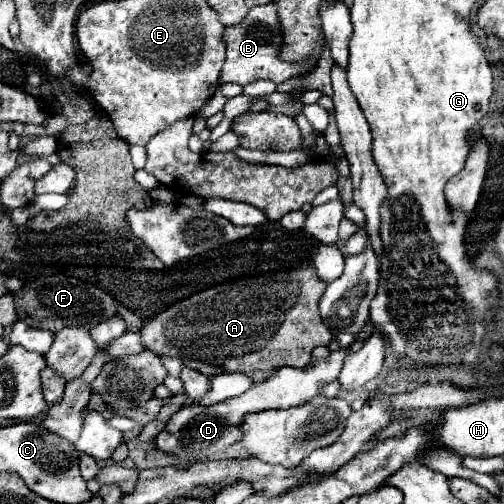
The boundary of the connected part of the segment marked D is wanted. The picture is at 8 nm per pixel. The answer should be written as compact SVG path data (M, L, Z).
M370 320L364 322L364 326L354 334L354 342L350 346L342 346L342 348L330 352L326 358L312 358L312 362L308 362L308 366L304 366L304 368L292 368L292 366L274 368L274 372L266 380L254 384L240 396L226 398L212 406L182 406L178 412L174 412L170 416L166 428L156 436L158 450L172 452L172 454L180 456L184 462L208 460L208 458L224 452L228 446L240 442L240 438L244 438L242 424L250 412L262 412L262 410L272 410L272 408L288 410L288 408L304 406L304 404L312 402L312 398L322 394L322 390L338 378L346 356L354 352L352 346L364 344L370 338L372 328L374 326Z

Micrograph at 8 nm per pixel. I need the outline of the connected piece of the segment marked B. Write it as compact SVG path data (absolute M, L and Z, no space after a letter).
M276 4L256 6L254 10L250 10L248 18L244 18L244 22L240 26L226 28L224 40L228 46L228 56L226 56L224 68L220 72L220 82L234 82L234 84L246 86L256 80L272 80L276 84L282 84L288 78L308 74L312 70L312 66L316 66L316 62L318 62L314 56L298 60L298 62L284 62L280 58L280 50L284 46L284 36L282 36L282 26L280 26Z

